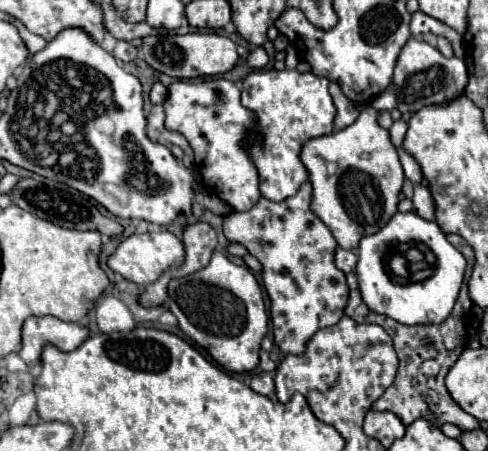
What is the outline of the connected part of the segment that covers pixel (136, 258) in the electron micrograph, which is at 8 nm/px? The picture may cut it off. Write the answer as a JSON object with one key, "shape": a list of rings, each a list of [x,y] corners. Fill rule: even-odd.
{"shape":[[[167,230],[163,232],[147,232],[147,234],[133,234],[129,238],[125,238],[119,248],[113,252],[113,256],[109,256],[109,268],[113,272],[119,272],[123,278],[139,284],[139,286],[147,286],[151,282],[155,282],[167,268],[171,268],[175,264],[175,268],[179,268],[185,260],[185,250],[183,244]]]}

